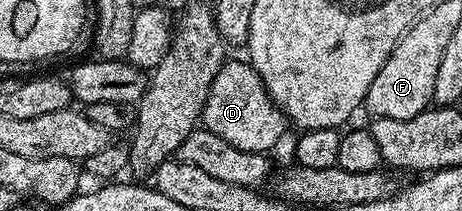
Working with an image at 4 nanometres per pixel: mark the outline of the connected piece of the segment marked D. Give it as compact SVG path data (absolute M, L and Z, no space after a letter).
M228 59L220 67L216 79L212 79L212 87L206 96L200 121L205 129L212 131L212 135L220 135L220 139L232 143L232 147L240 147L240 151L253 153L269 154L270 149L277 147L278 140L288 130L286 116L270 97L262 76L246 59Z

